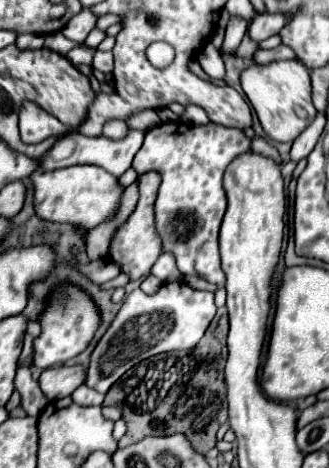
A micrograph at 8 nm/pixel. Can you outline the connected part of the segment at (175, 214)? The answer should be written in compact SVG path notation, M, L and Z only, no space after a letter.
M183 121L161 123L147 131L143 147L137 151L135 171L157 171L161 175L155 199L155 231L163 241L163 251L175 257L183 275L199 275L209 283L223 285L225 273L219 261L219 227L227 209L223 191L223 171L237 155L251 149L249 137L241 129L223 125L189 125Z

